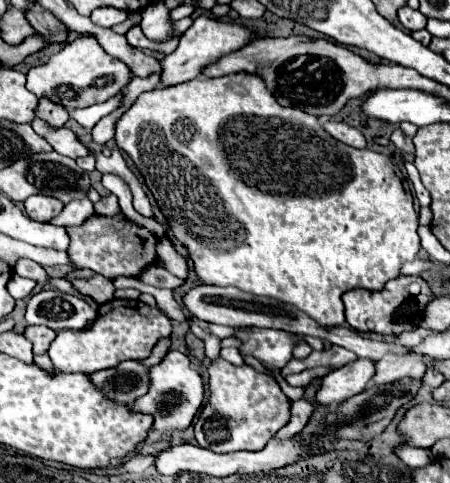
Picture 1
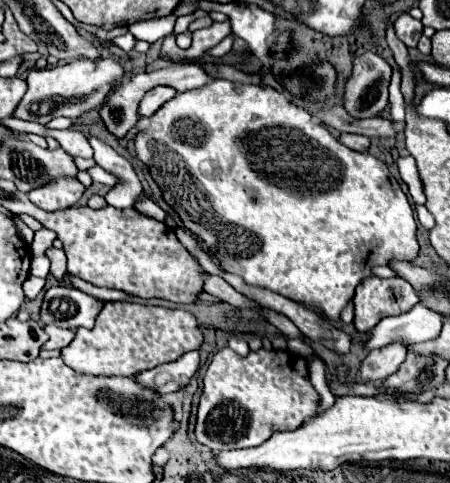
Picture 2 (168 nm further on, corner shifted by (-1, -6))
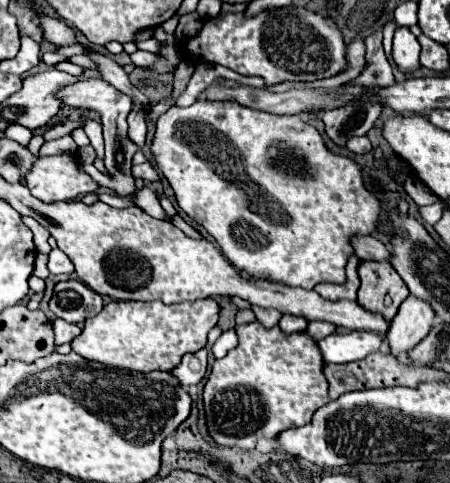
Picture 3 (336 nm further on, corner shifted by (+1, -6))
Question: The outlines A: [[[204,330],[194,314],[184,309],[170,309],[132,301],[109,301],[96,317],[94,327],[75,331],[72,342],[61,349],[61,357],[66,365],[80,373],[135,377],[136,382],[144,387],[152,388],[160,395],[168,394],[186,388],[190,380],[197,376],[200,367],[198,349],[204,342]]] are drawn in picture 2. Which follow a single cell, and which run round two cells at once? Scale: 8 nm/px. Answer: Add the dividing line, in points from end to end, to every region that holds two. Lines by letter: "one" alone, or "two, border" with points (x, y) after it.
A: two, border (197, 351), (186, 351), (179, 358), (144, 369), (134, 376)

